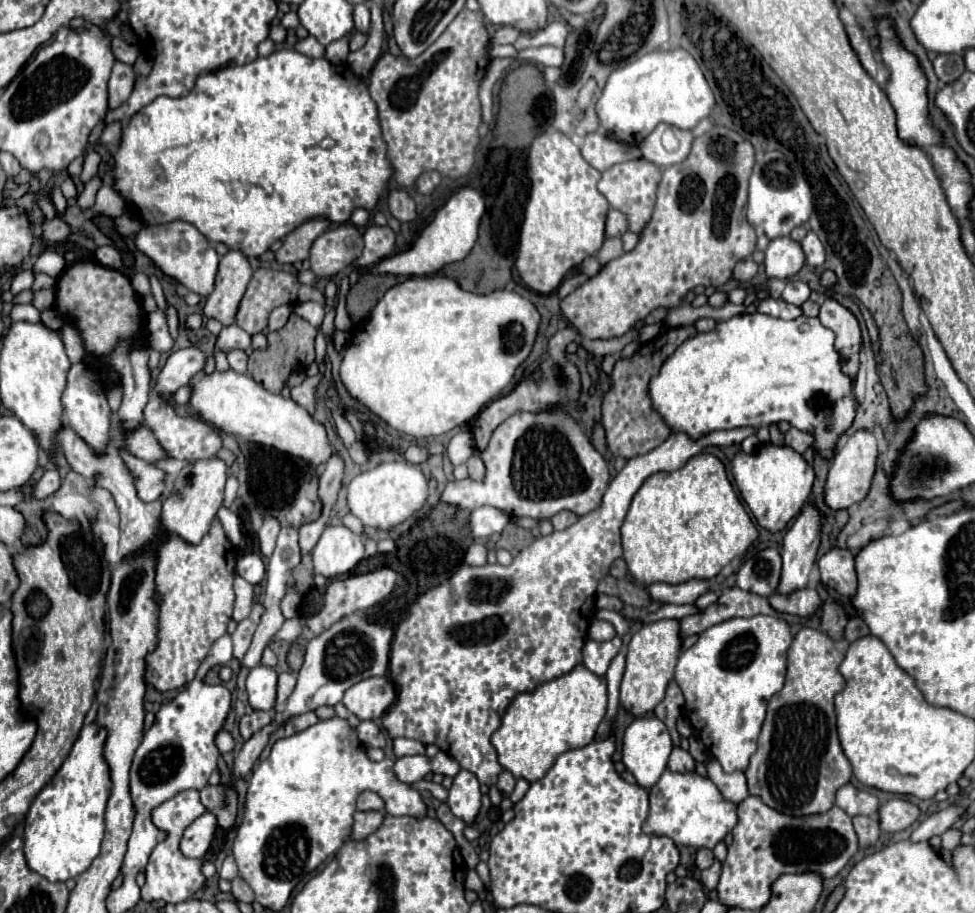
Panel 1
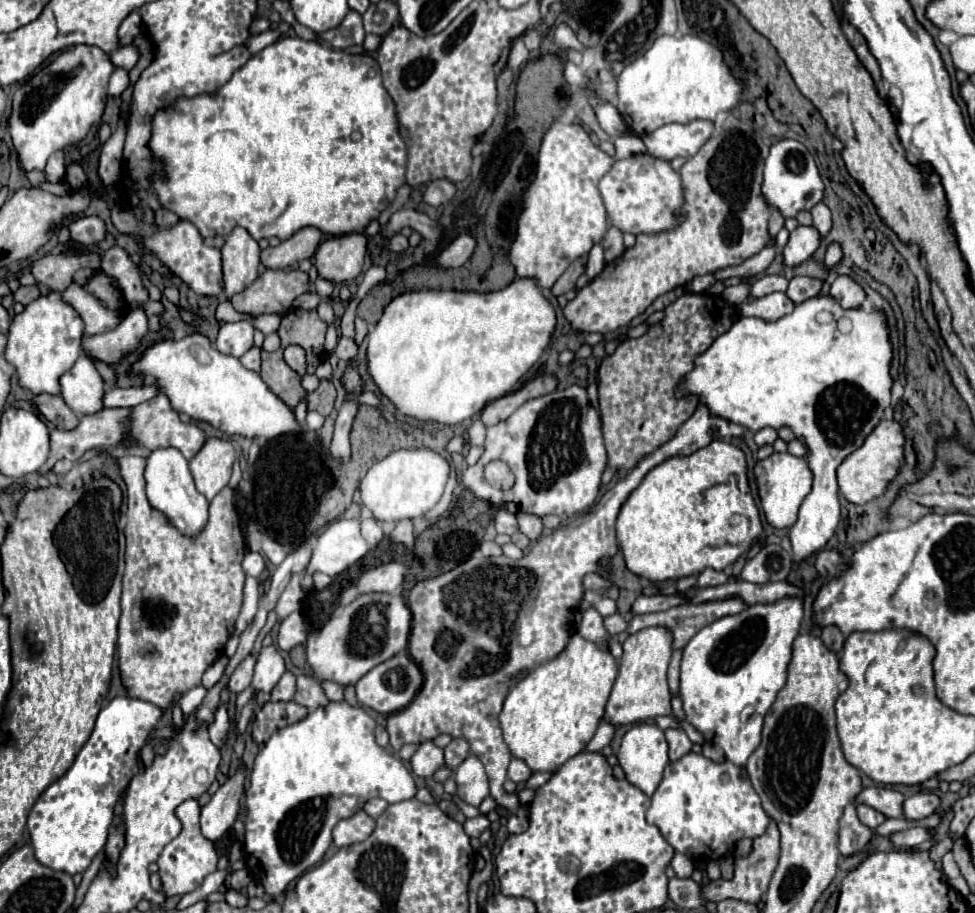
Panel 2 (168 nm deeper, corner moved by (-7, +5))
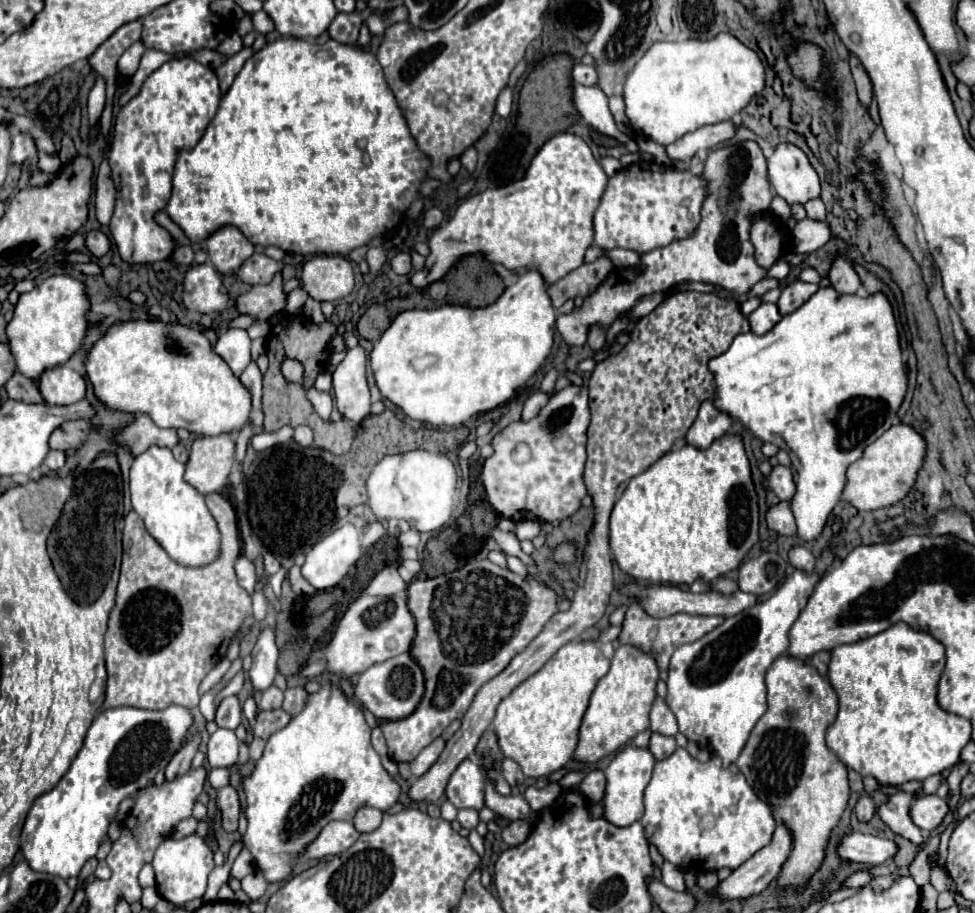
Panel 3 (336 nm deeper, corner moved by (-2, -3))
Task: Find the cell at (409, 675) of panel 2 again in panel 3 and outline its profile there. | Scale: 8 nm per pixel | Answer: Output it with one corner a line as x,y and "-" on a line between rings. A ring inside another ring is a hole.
401,654
395,658
389,658
381,664
373,664
373,668
367,668
355,686
355,698
361,702
363,708
367,708
377,720
401,720
409,716
419,700
423,696
423,672
419,664
411,658
411,654

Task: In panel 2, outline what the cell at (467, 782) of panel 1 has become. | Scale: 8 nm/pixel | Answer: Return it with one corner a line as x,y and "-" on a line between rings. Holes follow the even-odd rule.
468,756
454,772
454,780
458,786
458,798
466,804
480,806
480,802
488,796
488,778
482,762
476,756

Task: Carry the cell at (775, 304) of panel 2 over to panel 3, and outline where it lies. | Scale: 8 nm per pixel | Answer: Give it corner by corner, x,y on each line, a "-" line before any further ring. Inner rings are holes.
763,302
763,304
749,316
751,332
755,332
755,334
761,336
761,334
769,332
779,320
781,320
781,314
779,314
779,310
777,310
777,304

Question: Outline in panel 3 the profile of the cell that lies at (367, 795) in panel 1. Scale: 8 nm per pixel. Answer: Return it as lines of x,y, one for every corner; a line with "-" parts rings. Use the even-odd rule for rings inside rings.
361,808
355,818
353,818
353,824
359,832
373,832
379,824
381,824
381,818
383,818
383,812
377,810
377,808

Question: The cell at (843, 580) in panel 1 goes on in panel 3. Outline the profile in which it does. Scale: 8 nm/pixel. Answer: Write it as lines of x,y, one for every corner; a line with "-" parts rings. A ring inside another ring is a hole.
795,546
789,550
789,560
791,564
805,572
805,574
813,574
815,572
815,556
805,548
805,546

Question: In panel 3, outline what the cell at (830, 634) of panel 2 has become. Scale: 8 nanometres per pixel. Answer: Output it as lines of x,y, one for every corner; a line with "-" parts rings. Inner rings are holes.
821,650
817,654
813,654
809,658
809,664
817,668
817,672
821,672
821,676
827,676
827,666
829,666
829,660
831,660
831,652
829,650

